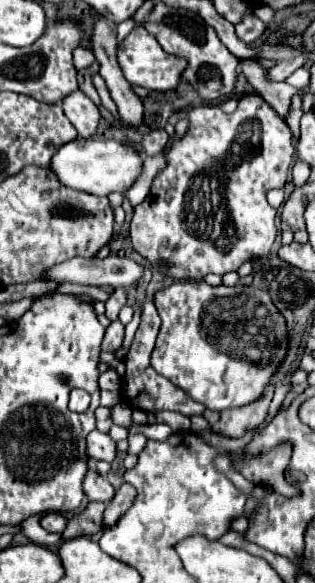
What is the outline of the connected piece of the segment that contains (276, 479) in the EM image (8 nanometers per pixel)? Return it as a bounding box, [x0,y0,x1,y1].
[238,445,298,495]

